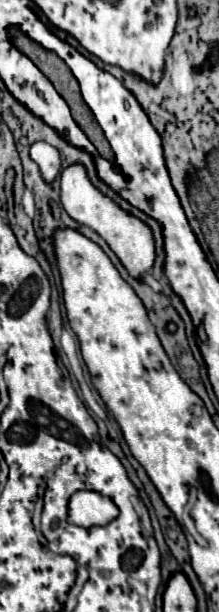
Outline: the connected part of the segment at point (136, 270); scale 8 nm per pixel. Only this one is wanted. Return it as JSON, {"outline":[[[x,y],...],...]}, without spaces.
{"outline":[[[82,163],[68,165],[60,173],[60,201],[66,209],[66,213],[74,221],[94,229],[110,245],[110,249],[118,255],[118,259],[122,261],[122,265],[134,279],[138,279],[138,281],[146,279],[146,275],[152,271],[152,263],[156,259],[156,245],[154,245],[152,229],[142,219],[130,215],[128,211],[118,207],[108,195],[104,195],[100,189],[96,189],[90,183],[88,171]]]}

